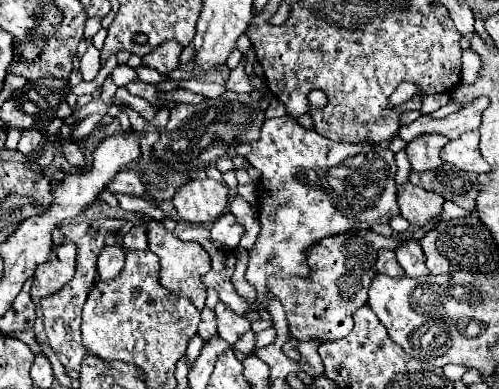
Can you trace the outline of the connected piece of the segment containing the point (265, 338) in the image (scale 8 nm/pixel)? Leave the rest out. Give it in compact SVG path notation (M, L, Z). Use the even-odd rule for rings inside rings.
M271 326L271 328L255 334L255 348L265 348L265 346L273 344L275 340L277 340L277 332L275 332L275 326Z

